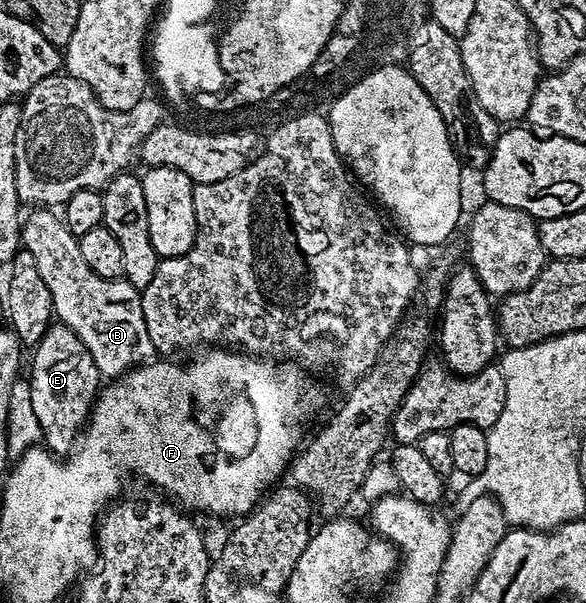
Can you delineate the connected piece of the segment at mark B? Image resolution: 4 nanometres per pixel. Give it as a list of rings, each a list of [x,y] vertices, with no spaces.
[[[42,206],[31,212],[34,213],[30,217],[26,216],[21,225],[21,243],[25,251],[36,258],[36,270],[40,270],[44,286],[48,286],[48,294],[52,294],[54,316],[64,326],[68,326],[68,330],[72,330],[72,334],[76,334],[80,342],[84,342],[88,354],[92,354],[92,362],[96,362],[99,377],[118,378],[130,369],[137,368],[139,364],[147,363],[155,355],[155,350],[148,338],[148,326],[144,322],[139,289],[133,288],[125,278],[109,280],[88,270],[88,262],[84,262],[84,254],[80,254],[78,237],[66,229],[65,219],[59,213],[58,216],[54,213],[57,211]]]

